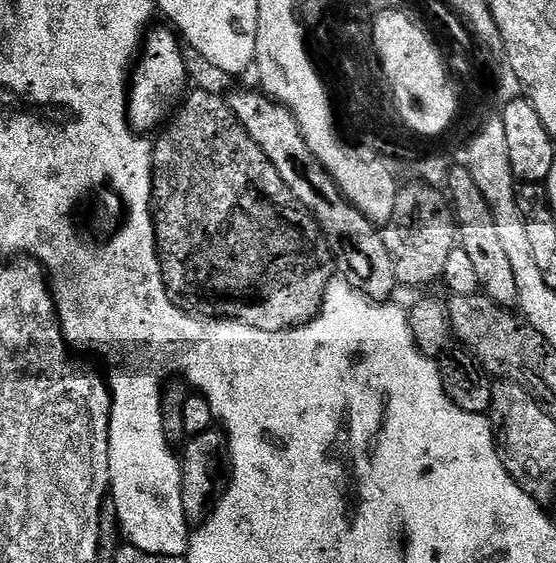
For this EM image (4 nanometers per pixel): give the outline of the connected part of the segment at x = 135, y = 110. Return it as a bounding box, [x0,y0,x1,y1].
[126,27,188,134]

